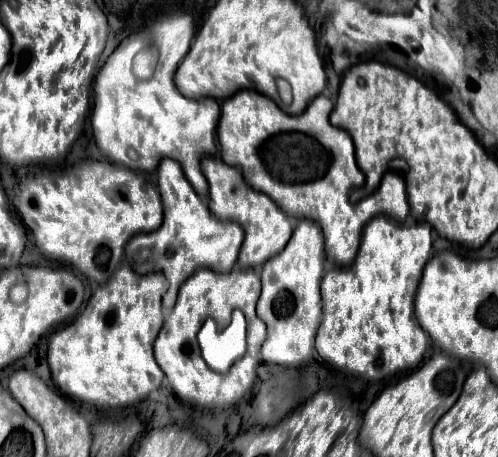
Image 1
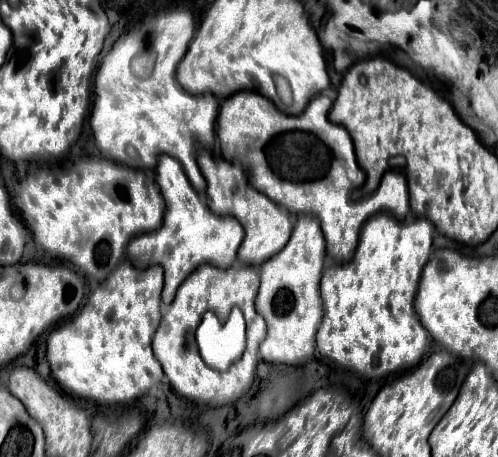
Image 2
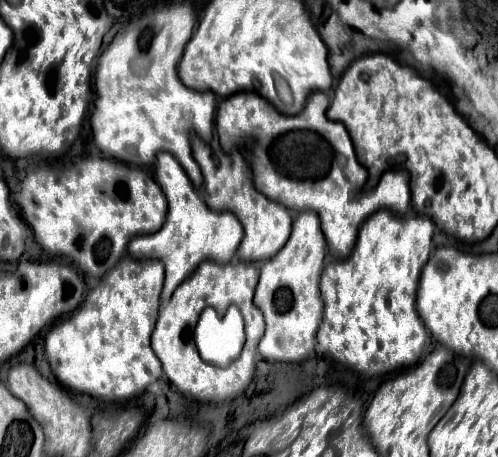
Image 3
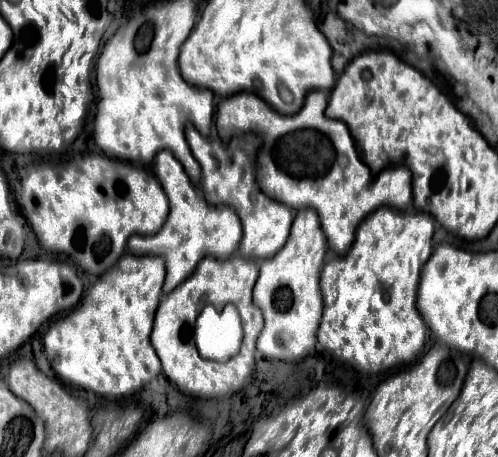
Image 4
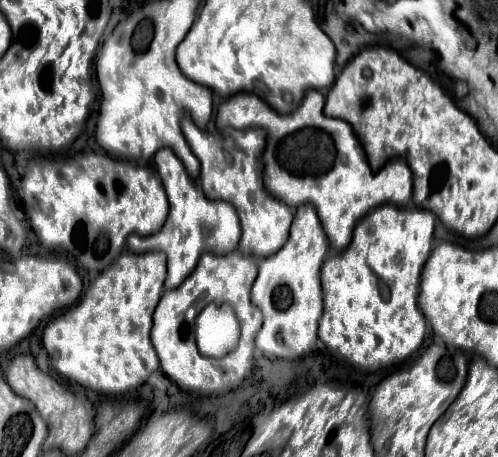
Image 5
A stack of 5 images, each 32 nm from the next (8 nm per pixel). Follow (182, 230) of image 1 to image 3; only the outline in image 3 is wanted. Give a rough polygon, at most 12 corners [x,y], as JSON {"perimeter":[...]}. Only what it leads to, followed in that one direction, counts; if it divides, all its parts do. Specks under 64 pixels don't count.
{"perimeter":[[172,154],[156,160],[168,214],[134,236],[132,260],[166,268],[162,300],[212,260],[228,264],[244,236],[212,212]]}

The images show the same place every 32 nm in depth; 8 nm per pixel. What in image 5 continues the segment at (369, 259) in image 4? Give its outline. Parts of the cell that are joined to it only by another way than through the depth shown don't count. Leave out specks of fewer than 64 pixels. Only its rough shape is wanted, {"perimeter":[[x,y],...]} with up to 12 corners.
{"perimeter":[[378,206],[322,268],[318,338],[376,372],[422,348],[432,212]]}

